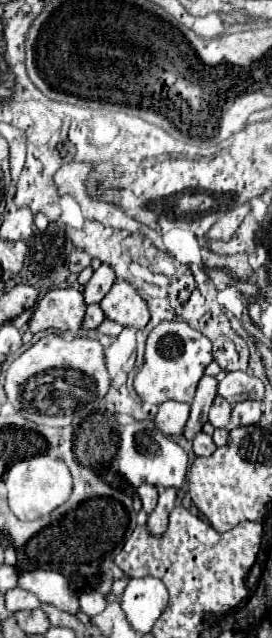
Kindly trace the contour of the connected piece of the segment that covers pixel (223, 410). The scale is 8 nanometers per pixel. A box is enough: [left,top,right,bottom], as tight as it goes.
[209,395,231,427]

